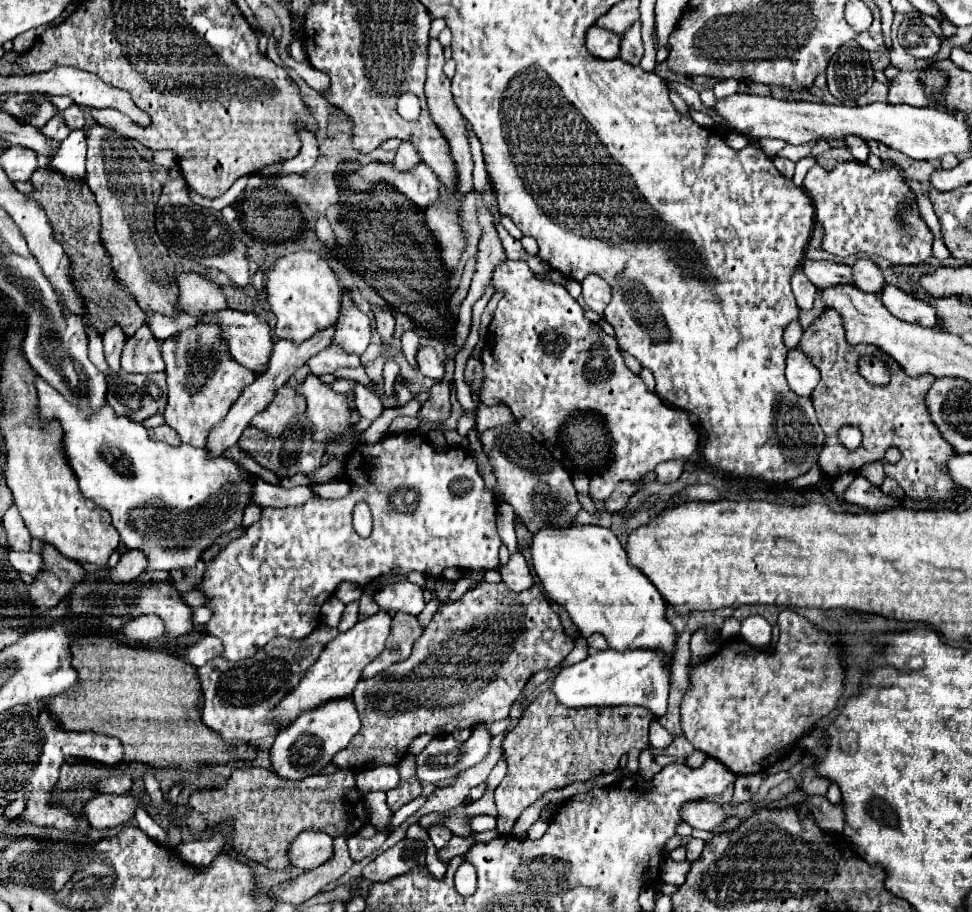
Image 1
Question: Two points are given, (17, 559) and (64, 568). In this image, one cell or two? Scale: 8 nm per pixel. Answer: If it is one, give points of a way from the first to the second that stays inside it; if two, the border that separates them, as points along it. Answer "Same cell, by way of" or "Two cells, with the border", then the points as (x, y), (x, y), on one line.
Two cells, with the border (35, 578), (36, 575), (38, 575), (38, 573), (40, 573), (40, 571), (44, 569), (45, 565), (44, 558), (42, 557), (41, 553)

